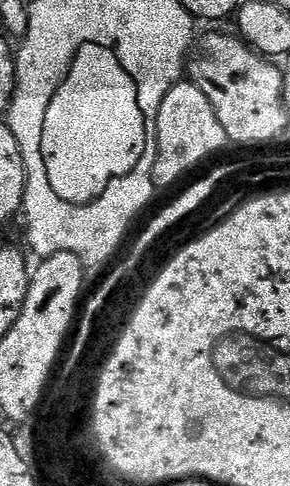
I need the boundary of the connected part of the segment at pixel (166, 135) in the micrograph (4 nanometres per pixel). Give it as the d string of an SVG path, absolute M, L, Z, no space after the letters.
M183 79L177 85L173 85L164 95L160 103L160 115L156 119L156 163L154 164L154 184L159 190L166 189L169 185L174 185L189 169L197 167L201 161L209 159L213 153L218 153L228 145L224 127L220 127L220 119L216 119L216 111L212 111L212 103L208 103L208 95L200 91L188 79Z

